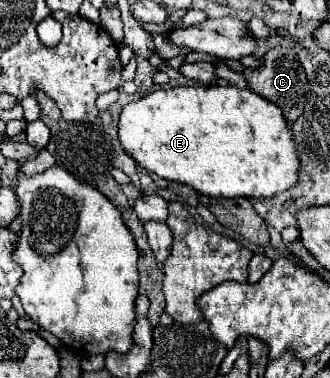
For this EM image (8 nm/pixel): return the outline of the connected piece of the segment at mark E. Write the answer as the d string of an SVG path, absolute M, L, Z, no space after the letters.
M171 87L157 89L121 111L119 139L123 149L149 173L177 181L211 197L273 197L299 183L299 151L283 111L243 87Z

